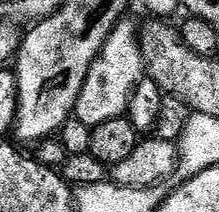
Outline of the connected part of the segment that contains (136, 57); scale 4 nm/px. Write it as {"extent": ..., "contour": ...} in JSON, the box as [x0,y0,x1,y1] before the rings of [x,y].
{"extent":[73,17,143,128],"contour":[[[123,17],[114,24],[112,33],[102,47],[102,52],[94,59],[94,66],[91,67],[74,106],[73,118],[84,121],[84,125],[90,128],[104,125],[104,121],[123,118],[130,110],[132,93],[143,78],[140,27],[139,24],[134,24],[130,17]]]}

